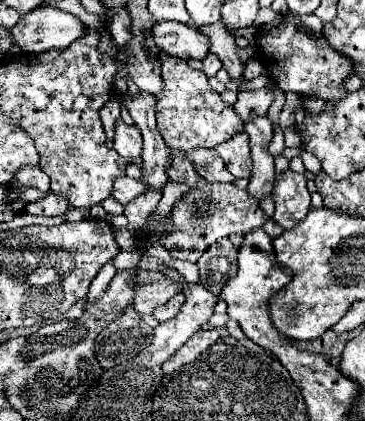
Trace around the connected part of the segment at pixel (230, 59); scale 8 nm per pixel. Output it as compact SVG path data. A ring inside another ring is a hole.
M223 21L199 27L199 31L209 37L209 41L211 41L209 51L215 53L223 61L223 67L229 71L229 75L235 77L237 83L243 83L243 77L241 77L243 75L243 67L245 67L247 59L251 59L253 53L255 53L253 45L247 45L245 49L237 47L233 35L227 31Z

